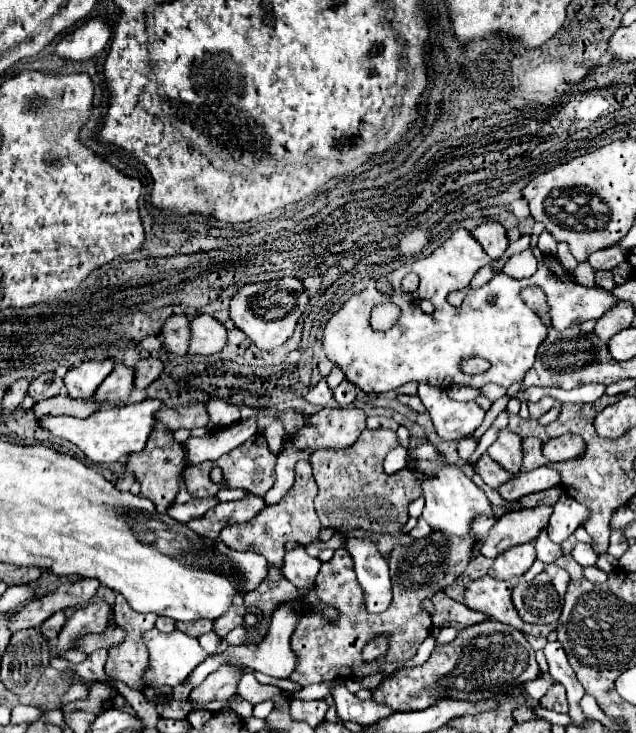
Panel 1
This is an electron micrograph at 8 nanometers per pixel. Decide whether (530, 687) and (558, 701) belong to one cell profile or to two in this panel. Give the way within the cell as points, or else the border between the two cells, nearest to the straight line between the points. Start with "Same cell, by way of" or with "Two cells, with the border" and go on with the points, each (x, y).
Two cells, with the border (538, 704), (541, 701), (541, 698), (543, 698), (543, 696), (545, 696), (545, 694), (549, 691), (549, 688), (554, 684), (554, 682)

